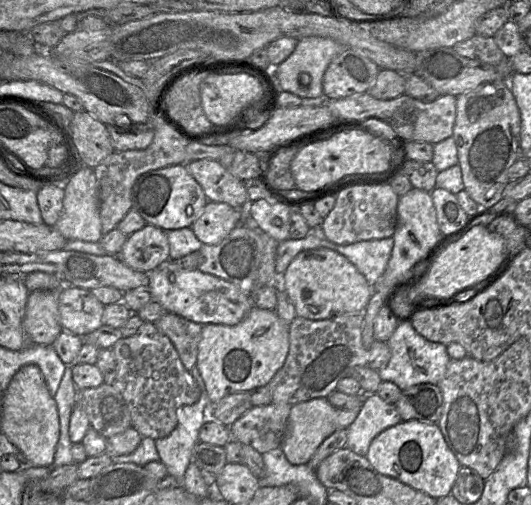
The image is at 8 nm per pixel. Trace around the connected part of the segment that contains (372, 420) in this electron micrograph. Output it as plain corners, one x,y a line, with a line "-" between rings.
367,394
359,414
347,428
346,447
366,457
371,441
401,421
395,404
385,402
377,394

